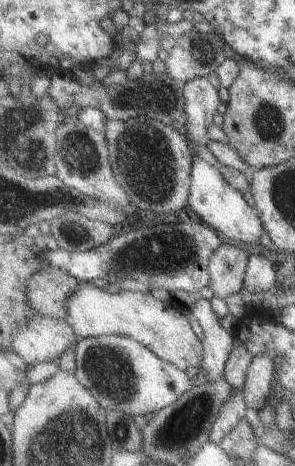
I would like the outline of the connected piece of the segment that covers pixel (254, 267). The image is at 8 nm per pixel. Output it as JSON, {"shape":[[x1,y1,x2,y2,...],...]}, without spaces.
{"shape":[[253,254,246,273,245,288,254,295,261,295,264,291,273,291,279,276,276,262,262,254]]}

